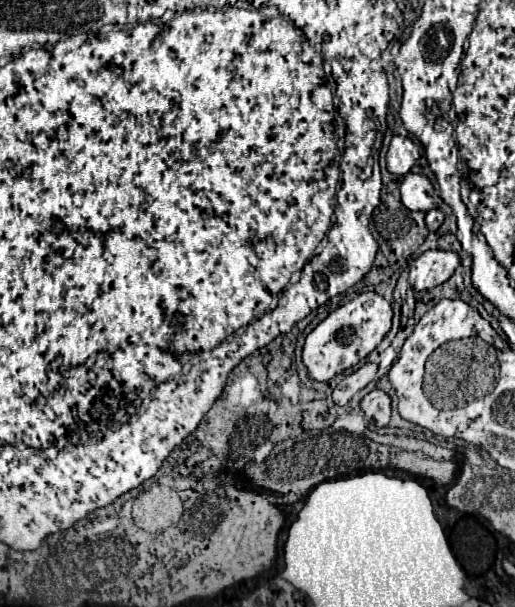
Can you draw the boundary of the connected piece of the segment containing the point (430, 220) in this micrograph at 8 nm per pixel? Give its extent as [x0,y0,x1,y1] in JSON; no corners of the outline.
[425,208,444,230]

